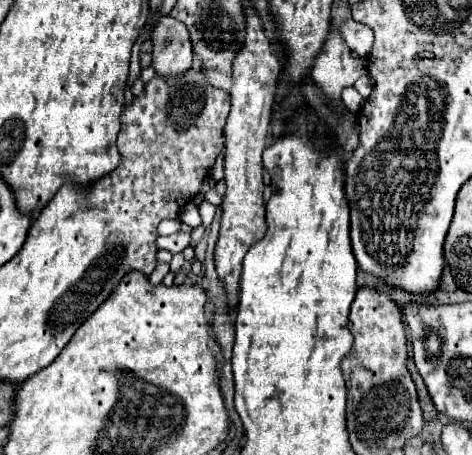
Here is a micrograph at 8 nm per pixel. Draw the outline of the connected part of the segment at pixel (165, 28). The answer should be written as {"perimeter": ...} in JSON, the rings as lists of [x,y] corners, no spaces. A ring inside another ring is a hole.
{"perimeter":[[[162,16],[152,32],[152,68],[162,78],[178,78],[192,66],[192,44],[184,24]]]}

